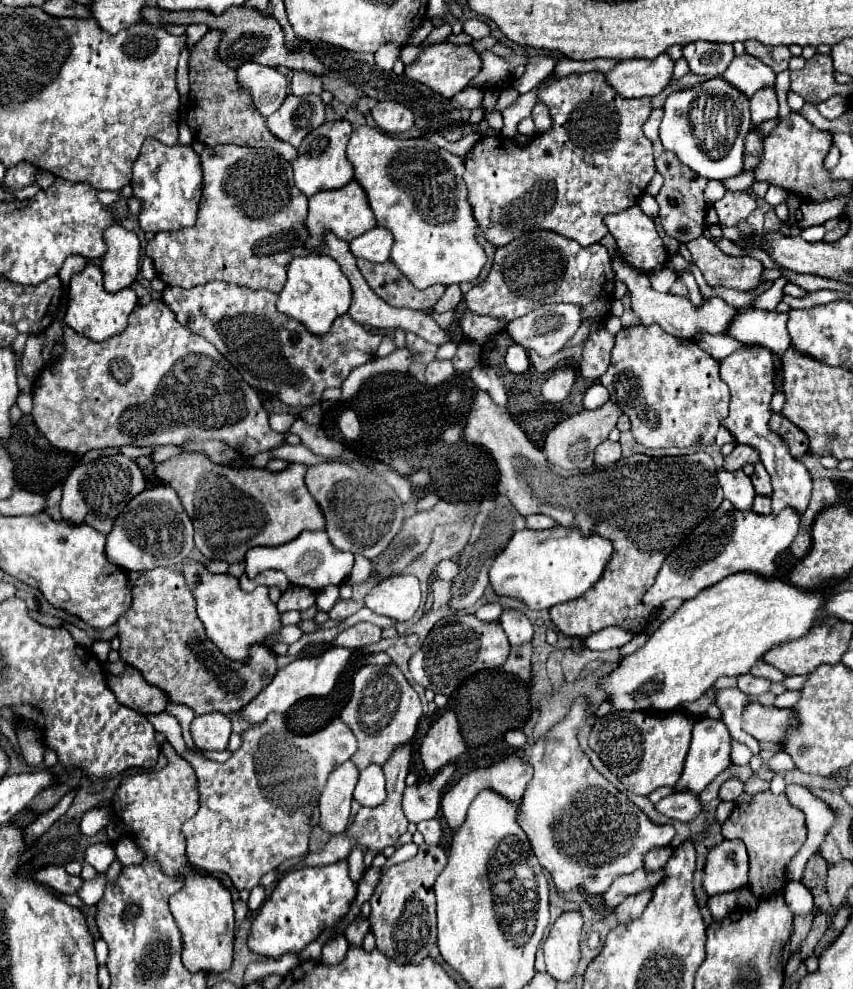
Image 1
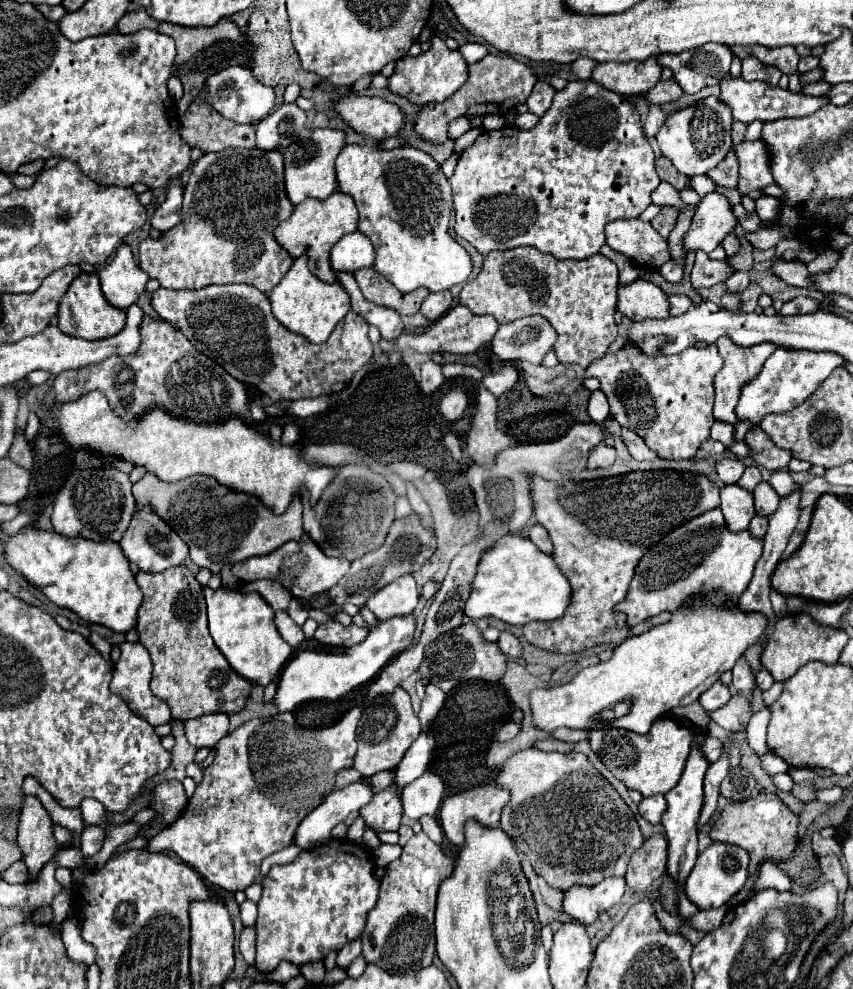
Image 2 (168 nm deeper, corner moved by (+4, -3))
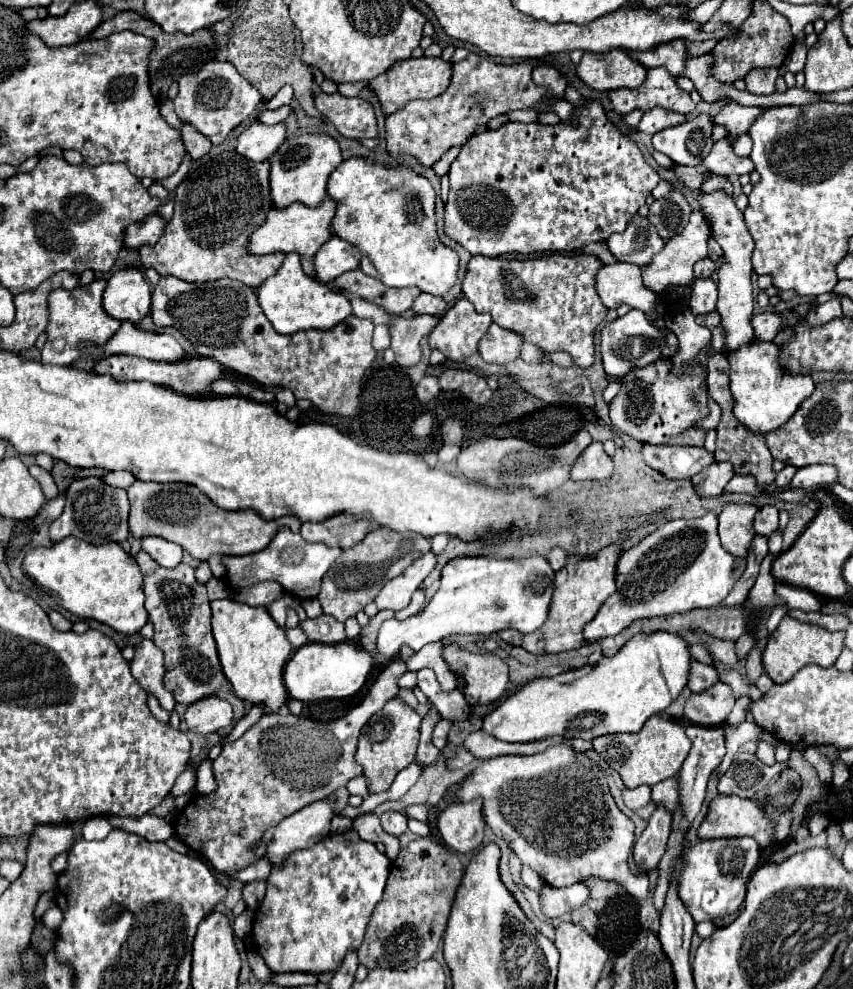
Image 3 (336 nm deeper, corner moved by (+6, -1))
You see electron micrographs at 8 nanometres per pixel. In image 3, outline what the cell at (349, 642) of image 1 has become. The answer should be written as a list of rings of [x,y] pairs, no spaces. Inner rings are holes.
[[[321,614],[319,618],[307,618],[299,624],[301,630],[307,634],[309,642],[323,642],[323,644],[335,644],[345,642],[345,626],[337,622],[333,616]]]

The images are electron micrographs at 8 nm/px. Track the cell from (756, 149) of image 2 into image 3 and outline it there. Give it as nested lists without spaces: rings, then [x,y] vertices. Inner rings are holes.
[[[725,138],[713,144],[713,150],[703,162],[703,168],[717,176],[733,176],[733,174],[741,176],[741,174],[751,174],[755,169],[751,158],[739,158],[733,152],[733,148],[729,148],[729,142]]]

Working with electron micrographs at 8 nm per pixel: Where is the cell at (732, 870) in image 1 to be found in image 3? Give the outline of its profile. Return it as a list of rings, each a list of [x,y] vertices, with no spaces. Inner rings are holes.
[[[713,838],[699,840],[685,852],[685,866],[679,874],[677,894],[695,922],[715,920],[741,910],[747,882],[757,870],[761,846],[753,838]]]

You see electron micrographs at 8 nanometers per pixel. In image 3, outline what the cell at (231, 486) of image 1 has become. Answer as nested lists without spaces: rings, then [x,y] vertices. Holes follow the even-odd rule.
[[[135,480],[127,488],[127,494],[131,502],[129,530],[133,538],[141,540],[145,536],[161,536],[183,546],[183,550],[199,560],[207,560],[211,554],[245,556],[261,552],[273,540],[277,526],[287,526],[291,528],[291,532],[299,532],[301,528],[301,522],[293,516],[283,516],[279,520],[267,522],[253,510],[221,510],[209,498],[205,498],[205,494],[197,490],[197,486],[189,484],[157,484]]]

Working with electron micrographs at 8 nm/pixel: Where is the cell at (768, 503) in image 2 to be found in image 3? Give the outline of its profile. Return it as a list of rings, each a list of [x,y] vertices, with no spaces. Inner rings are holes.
[[[761,506],[755,516],[755,532],[769,538],[779,524],[779,510],[773,506]]]

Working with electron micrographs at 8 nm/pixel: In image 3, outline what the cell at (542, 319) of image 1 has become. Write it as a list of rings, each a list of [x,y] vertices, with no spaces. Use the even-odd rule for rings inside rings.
[[[491,324],[489,332],[481,338],[477,352],[485,362],[507,364],[519,356],[521,344],[523,344],[523,338],[519,334],[503,330],[497,324]]]

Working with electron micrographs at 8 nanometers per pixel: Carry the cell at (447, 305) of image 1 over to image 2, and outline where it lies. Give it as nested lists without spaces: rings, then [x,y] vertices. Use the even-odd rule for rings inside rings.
[[[449,290],[437,292],[437,294],[429,294],[427,300],[421,304],[421,310],[419,310],[419,312],[421,312],[427,320],[435,322],[435,320],[439,320],[439,318],[451,308],[451,302],[453,302],[453,296],[451,296]]]

